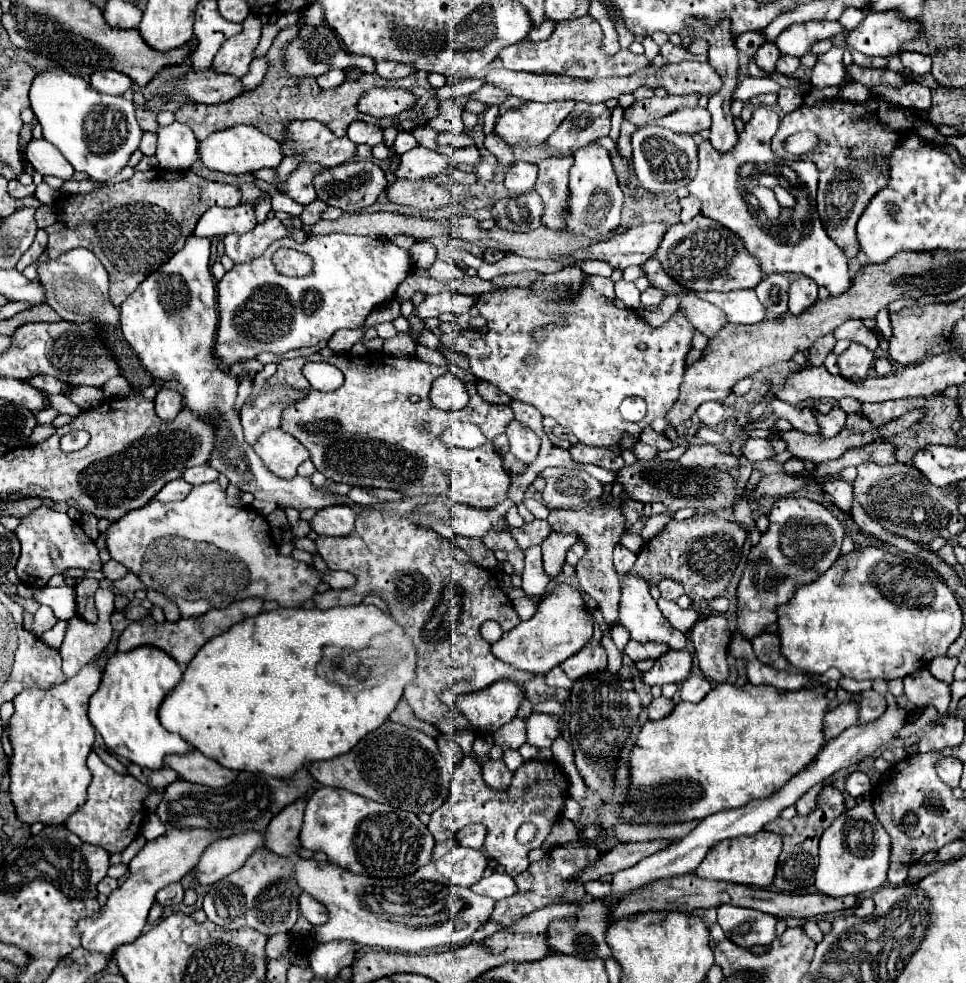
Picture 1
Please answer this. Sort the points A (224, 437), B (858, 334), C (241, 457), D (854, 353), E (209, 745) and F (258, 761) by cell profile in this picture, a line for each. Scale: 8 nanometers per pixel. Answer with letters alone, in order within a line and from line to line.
A C
B
D
E F

